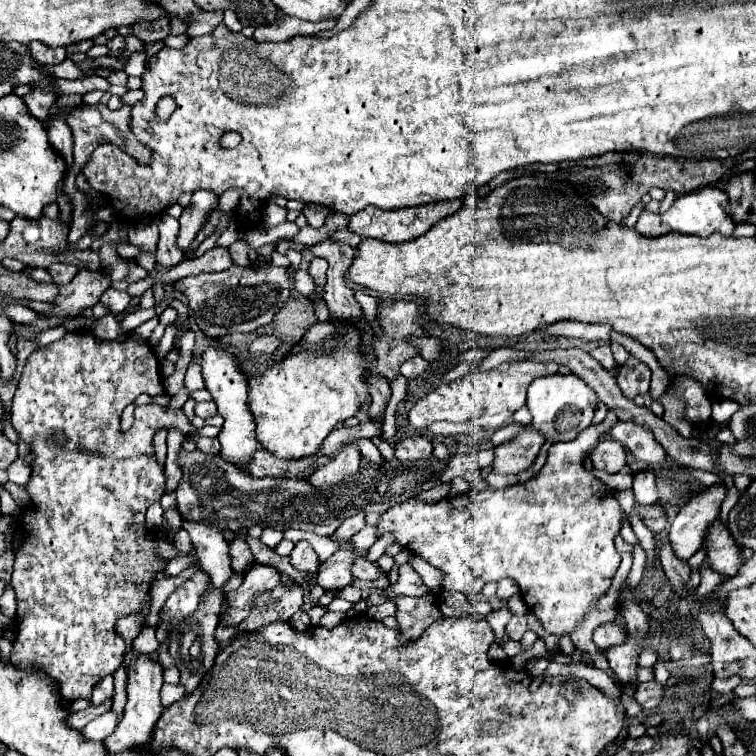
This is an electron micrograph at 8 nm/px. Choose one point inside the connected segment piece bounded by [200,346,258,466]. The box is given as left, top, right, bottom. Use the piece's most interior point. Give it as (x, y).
(223, 379)

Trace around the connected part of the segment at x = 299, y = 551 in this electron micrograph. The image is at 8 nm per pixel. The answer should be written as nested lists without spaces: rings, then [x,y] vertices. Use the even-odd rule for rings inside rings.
[[[298,542],[290,554],[290,564],[298,570],[298,572],[306,572],[306,574],[317,574],[318,572],[318,556],[312,550],[312,546],[308,542]]]

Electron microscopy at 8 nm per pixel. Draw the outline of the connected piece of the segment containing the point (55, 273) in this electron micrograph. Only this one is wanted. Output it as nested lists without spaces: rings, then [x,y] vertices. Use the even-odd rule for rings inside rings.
[[[52,264],[48,270],[50,270],[56,284],[68,284],[72,280],[72,276],[76,276],[76,272],[80,268],[76,268],[74,264]]]

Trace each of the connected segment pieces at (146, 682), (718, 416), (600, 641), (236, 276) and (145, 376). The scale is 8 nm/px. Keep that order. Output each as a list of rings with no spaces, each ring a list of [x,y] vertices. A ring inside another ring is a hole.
[[[136,654],[134,656],[134,660],[130,664],[130,672],[128,672],[128,686],[126,686],[128,702],[124,706],[124,718],[118,724],[116,732],[104,740],[108,752],[118,754],[124,750],[140,748],[152,738],[154,726],[162,714],[162,706],[160,706],[160,688],[164,684],[162,674],[164,674],[164,666],[160,664],[158,658],[152,658],[150,654]]]
[[[716,399],[712,403],[711,419],[717,424],[726,422],[740,408],[740,405],[728,399]]]
[[[606,622],[596,628],[596,646],[598,650],[606,650],[610,646],[624,642],[624,626],[618,622]]]
[[[232,266],[224,272],[216,274],[198,274],[188,276],[172,286],[188,298],[190,316],[196,326],[208,338],[222,338],[234,332],[252,332],[260,326],[272,322],[272,318],[280,312],[290,296],[290,274],[286,268],[268,266],[268,268],[244,268]]]
[[[66,332],[60,340],[38,348],[36,352],[32,352],[24,364],[22,376],[20,376],[20,384],[18,384],[18,392],[14,394],[14,402],[12,402],[12,426],[18,432],[18,436],[30,444],[32,452],[36,454],[36,460],[32,464],[32,476],[30,482],[26,486],[26,490],[30,492],[32,498],[32,506],[24,512],[20,526],[26,530],[26,540],[22,542],[22,546],[16,552],[16,562],[14,562],[14,572],[12,572],[12,586],[16,590],[16,600],[18,600],[18,612],[16,612],[16,620],[18,620],[18,636],[14,640],[12,646],[12,664],[18,664],[22,668],[26,666],[36,666],[42,668],[48,676],[56,678],[60,682],[60,694],[66,702],[78,700],[78,698],[90,698],[92,696],[92,688],[94,684],[98,684],[104,676],[114,674],[118,670],[118,666],[122,664],[122,654],[124,654],[124,640],[114,632],[114,624],[118,618],[134,614],[134,612],[142,612],[144,616],[150,614],[150,584],[154,580],[154,574],[166,568],[166,562],[156,558],[156,544],[152,540],[146,540],[146,526],[144,526],[144,514],[148,510],[148,506],[156,500],[160,500],[160,496],[164,494],[164,468],[156,464],[154,458],[154,446],[152,446],[152,436],[160,430],[160,428],[170,428],[176,426],[180,428],[186,436],[194,438],[196,428],[190,426],[188,418],[184,416],[182,410],[172,410],[166,406],[142,406],[136,408],[136,418],[134,424],[128,432],[120,432],[120,416],[124,406],[132,404],[140,394],[144,392],[156,392],[156,388],[162,388],[162,378],[158,372],[158,360],[152,352],[150,346],[134,342],[132,338],[128,338],[126,342],[108,342],[108,340],[98,340],[92,334],[86,332]]]

